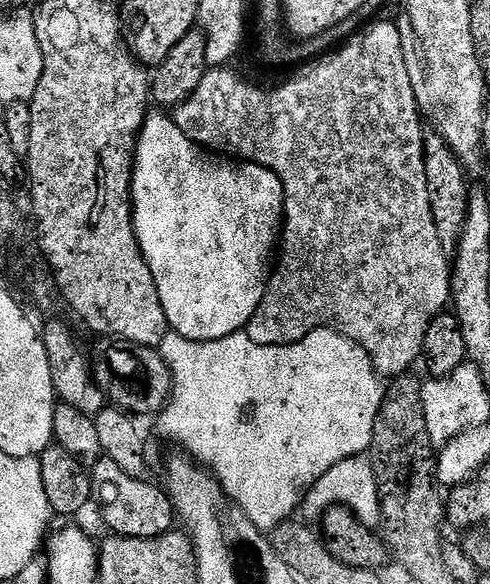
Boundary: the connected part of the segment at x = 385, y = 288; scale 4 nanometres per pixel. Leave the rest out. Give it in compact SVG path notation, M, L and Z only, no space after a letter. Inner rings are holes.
M378 19L367 25L363 32L349 38L337 51L303 64L299 68L302 70L291 81L286 81L275 89L261 89L260 86L245 81L240 74L233 73L230 67L211 68L204 75L200 87L196 87L196 91L183 105L173 110L172 116L180 131L184 131L188 139L192 139L203 149L242 163L271 169L282 180L286 192L286 208L284 228L280 234L280 256L276 261L276 271L270 274L264 299L244 332L258 345L291 345L305 339L314 329L334 329L340 335L355 341L372 359L375 369L383 378L397 379L409 374L414 360L422 357L428 327L451 304L452 265L448 254L442 250L440 239L437 238L436 223L433 222L425 179L424 118L418 111L416 91L412 91L412 78L404 64L401 31L395 22L382 20Z

